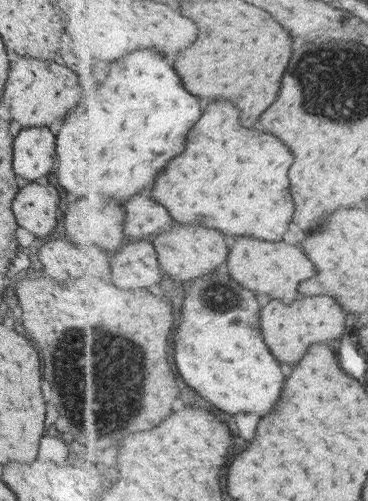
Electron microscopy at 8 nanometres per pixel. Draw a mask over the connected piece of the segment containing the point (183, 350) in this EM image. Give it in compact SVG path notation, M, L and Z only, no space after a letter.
M212 272L196 281L186 283L187 298L183 304L181 330L177 330L177 364L181 366L183 378L199 390L209 402L225 412L241 414L255 412L267 416L275 410L283 396L287 374L281 362L265 342L261 324L261 304L257 293L245 288L240 282L223 272Z

